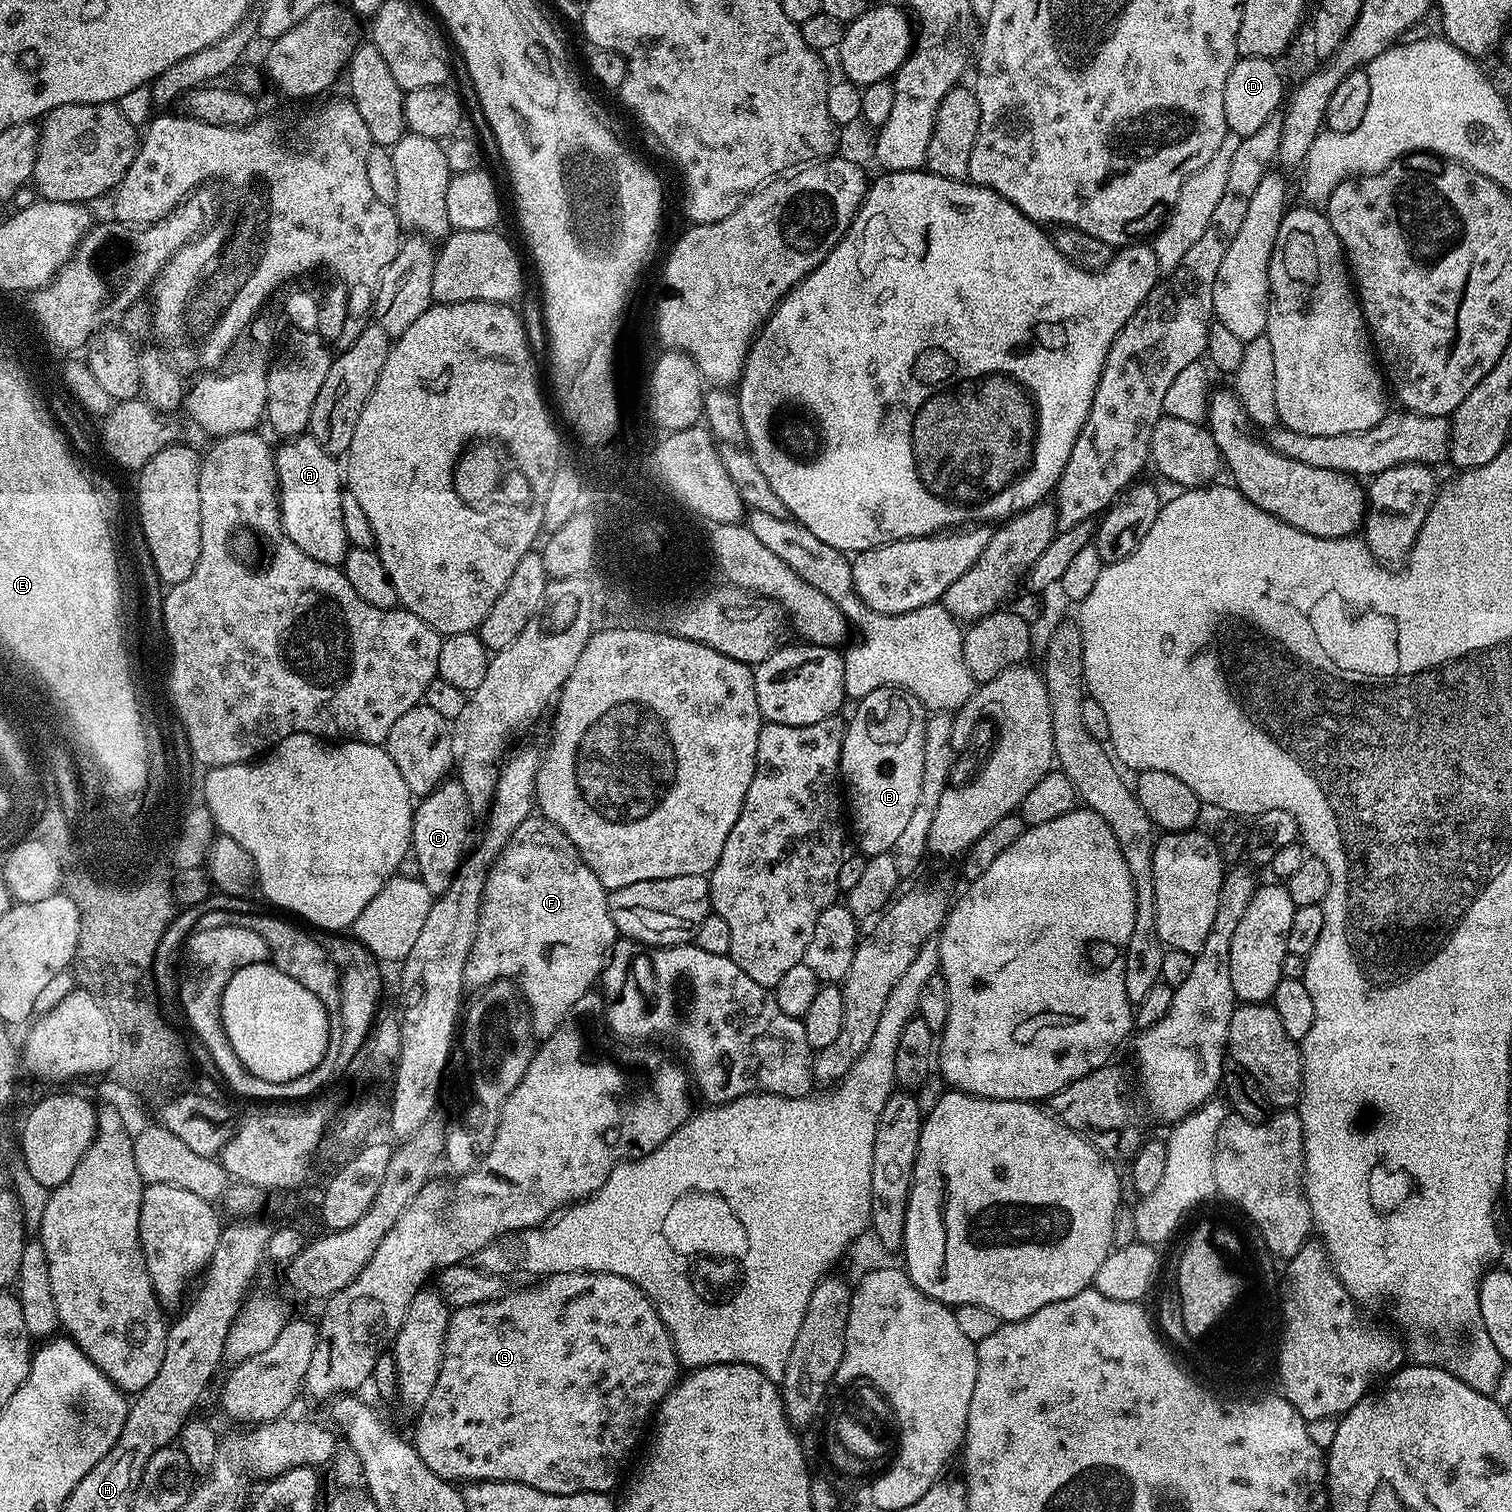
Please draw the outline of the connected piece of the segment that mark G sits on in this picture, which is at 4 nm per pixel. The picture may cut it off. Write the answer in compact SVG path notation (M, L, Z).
M553 1272L536 1282L533 1288L511 1292L485 1304L462 1306L449 1315L438 1382L434 1382L430 1398L426 1398L424 1407L418 1413L420 1421L416 1424L414 1439L416 1453L422 1462L426 1462L426 1466L430 1466L430 1470L434 1470L434 1474L449 1482L505 1480L559 1496L579 1492L611 1493L611 1488L619 1482L644 1432L644 1423L653 1419L654 1413L668 1397L669 1390L676 1387L681 1375L682 1365L676 1358L676 1348L672 1345L670 1334L652 1299L638 1286L634 1286L634 1282L613 1272Z

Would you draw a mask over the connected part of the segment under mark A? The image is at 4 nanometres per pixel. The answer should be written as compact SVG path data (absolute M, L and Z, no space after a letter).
M305 434L289 439L281 448L275 449L279 471L282 473L282 503L280 523L283 535L298 550L310 554L323 564L343 565L348 557L350 543L346 526L342 526L342 464L322 444Z

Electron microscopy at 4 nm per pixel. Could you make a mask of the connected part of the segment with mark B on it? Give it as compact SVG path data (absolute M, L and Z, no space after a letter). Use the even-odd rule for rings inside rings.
M891 686L876 688L866 694L855 705L856 713L846 724L844 745L840 755L840 776L842 784L848 787L846 808L852 811L850 828L856 831L856 844L861 853L868 858L880 858L883 852L891 853L896 847L902 830L910 823L910 814L920 801L922 790L922 758L924 757L924 721L926 709L919 700Z

